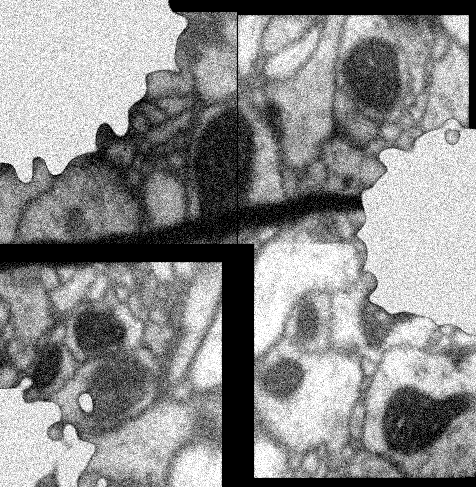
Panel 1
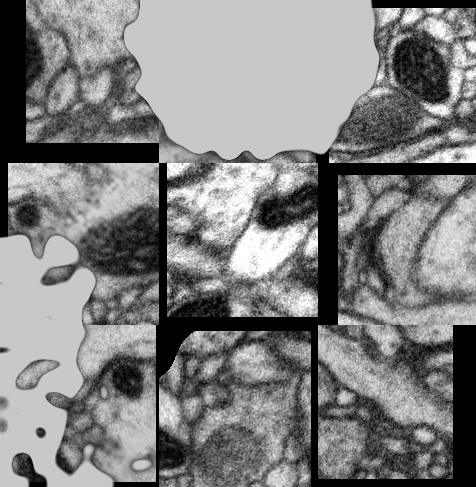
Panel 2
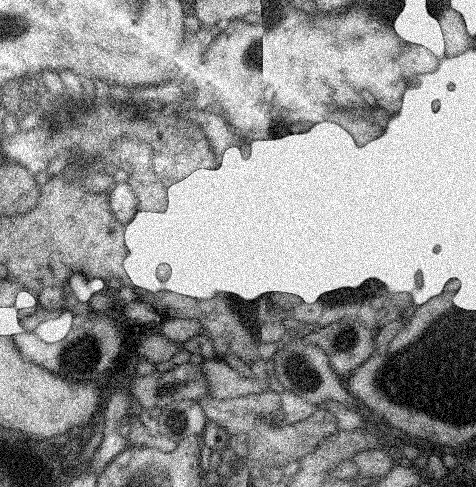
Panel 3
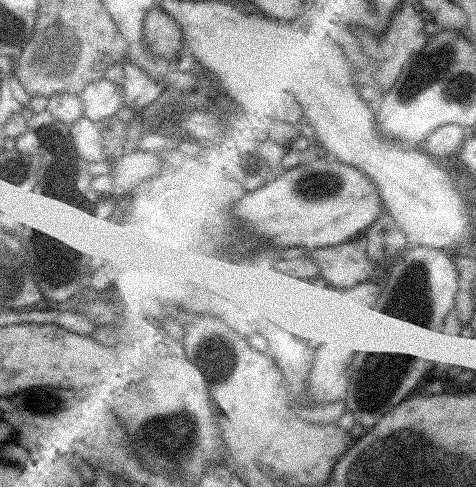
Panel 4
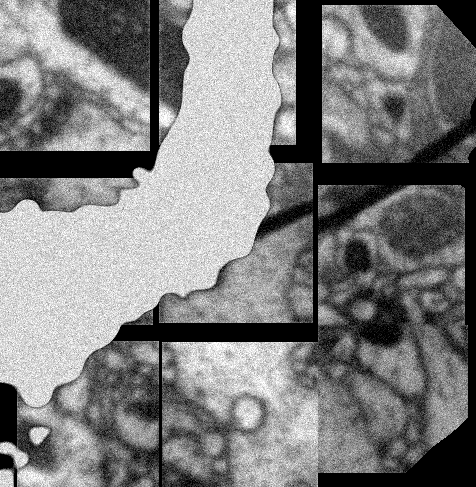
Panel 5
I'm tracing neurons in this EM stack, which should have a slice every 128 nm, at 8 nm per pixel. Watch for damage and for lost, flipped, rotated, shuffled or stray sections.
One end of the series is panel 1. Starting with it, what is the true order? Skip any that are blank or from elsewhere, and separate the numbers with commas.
1, 2, 4, 5, 3

